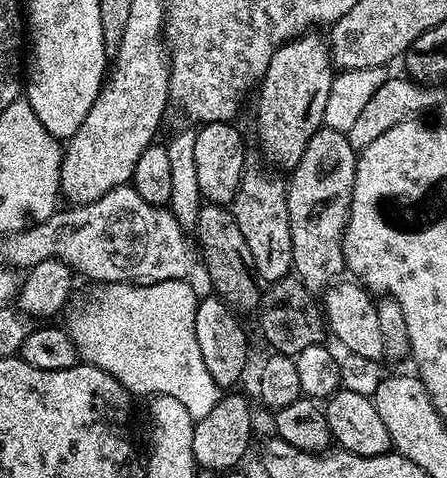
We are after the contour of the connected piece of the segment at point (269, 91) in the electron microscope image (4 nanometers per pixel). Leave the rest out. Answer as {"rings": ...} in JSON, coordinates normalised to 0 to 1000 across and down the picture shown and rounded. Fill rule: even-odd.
{"rings":[[[689,65],[676,77],[640,86],[602,123],[602,140],[586,169],[575,180],[579,195],[579,238],[570,253],[579,259],[579,303],[597,326],[597,337],[617,356],[649,358],[664,349],[673,324],[682,324],[682,308],[691,291],[711,270],[725,268],[727,213],[736,207],[736,182],[745,159],[745,138],[734,96],[711,77],[711,67]]]}

